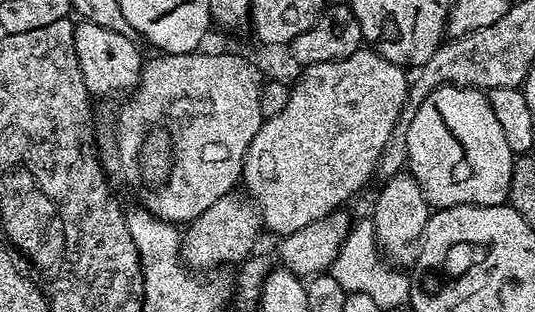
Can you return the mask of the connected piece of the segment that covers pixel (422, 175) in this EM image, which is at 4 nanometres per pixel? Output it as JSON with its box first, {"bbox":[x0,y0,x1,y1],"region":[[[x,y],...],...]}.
{"bbox":[407,85,514,210],"region":[[[441,85],[415,111],[407,131],[407,171],[419,183],[419,191],[434,210],[456,205],[504,205],[509,200],[514,153],[491,111],[488,96],[482,90],[463,85]]]}

